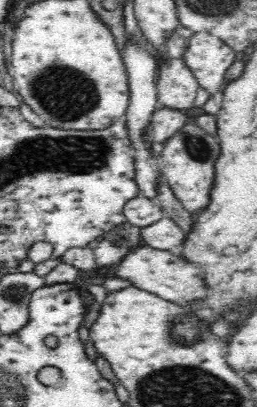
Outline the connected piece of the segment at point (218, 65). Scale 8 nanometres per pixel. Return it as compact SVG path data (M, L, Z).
M214 33L193 35L185 47L183 62L194 74L199 86L218 92L228 68L234 63L236 53Z

